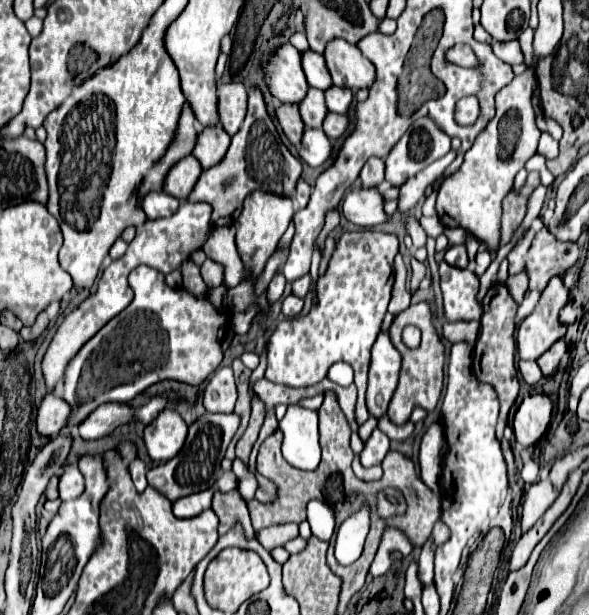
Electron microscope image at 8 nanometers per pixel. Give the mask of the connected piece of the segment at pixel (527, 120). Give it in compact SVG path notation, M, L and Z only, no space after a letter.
M528 27L518 37L526 72L516 76L506 88L496 94L496 116L492 122L478 134L472 148L464 154L464 164L456 174L444 180L438 190L436 212L440 222L448 228L464 228L478 236L488 248L492 258L496 258L500 246L500 218L502 218L502 200L514 186L514 176L524 168L524 164L537 152L540 130L534 122L536 110L532 106L532 80L534 70L532 28Z

